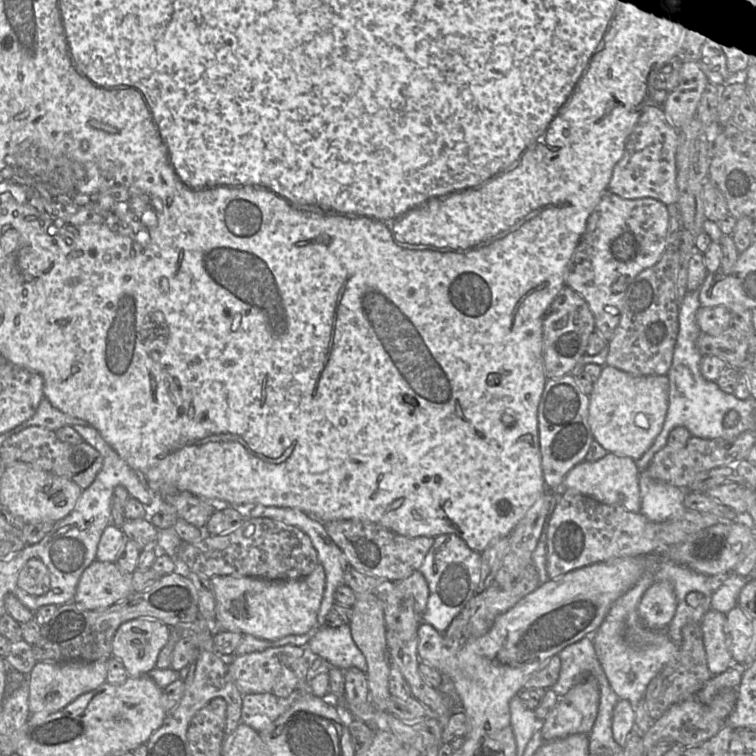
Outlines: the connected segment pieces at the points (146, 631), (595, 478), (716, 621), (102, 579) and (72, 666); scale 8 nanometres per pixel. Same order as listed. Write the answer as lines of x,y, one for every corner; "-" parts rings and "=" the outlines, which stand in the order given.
148,618
129,620
117,629
112,641
112,656
119,659
130,677
144,677
156,668
171,628
=
608,452
599,460
586,460
574,466
564,480
564,489
575,490
599,502
610,505
620,505
629,511
640,513
640,473
641,469
634,459
=
709,610
700,624
709,671
712,676
723,673
733,663
736,663
728,649
726,614
=
95,560
80,577
74,603
87,610
104,609
134,592
131,575
123,573
115,563
=
37,661
27,675
27,682
30,713
56,712
66,707
80,695
95,690
107,682
107,661
60,663

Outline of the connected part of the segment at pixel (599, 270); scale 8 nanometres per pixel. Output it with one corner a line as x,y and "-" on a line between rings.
609,189
590,215
585,233
567,268
566,285
579,293
595,319
595,331
608,342
619,324
623,307
623,291
644,270
654,266
667,247
668,208
653,198
625,199

